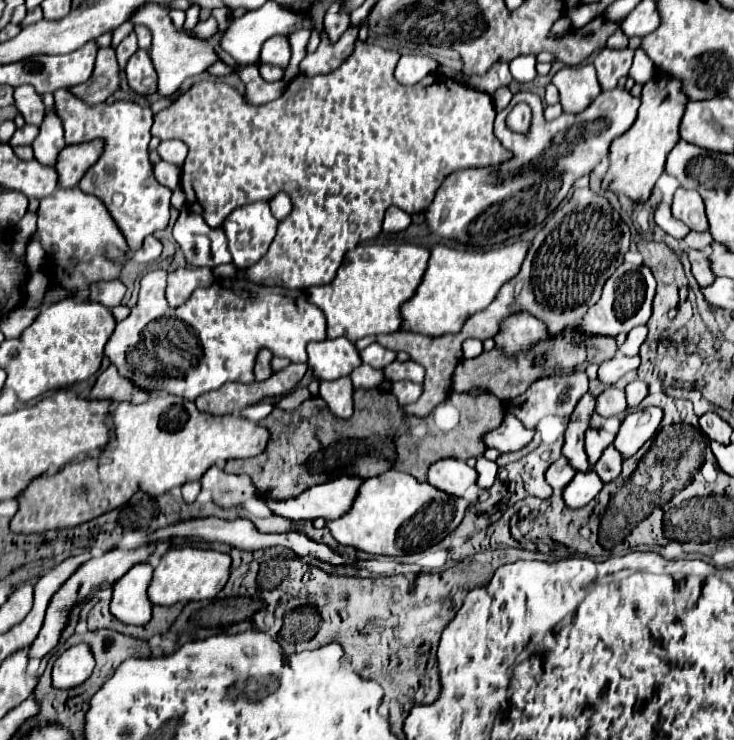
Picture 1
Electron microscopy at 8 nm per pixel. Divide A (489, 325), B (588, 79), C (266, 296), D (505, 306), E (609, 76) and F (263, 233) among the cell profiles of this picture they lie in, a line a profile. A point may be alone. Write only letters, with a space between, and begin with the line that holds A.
A D
B
C
E
F

